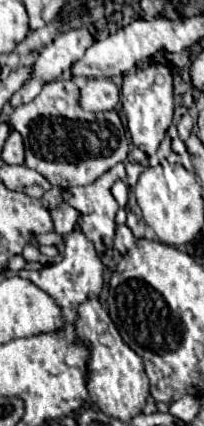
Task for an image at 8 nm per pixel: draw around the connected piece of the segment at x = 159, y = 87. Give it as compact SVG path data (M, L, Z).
M153 64L143 70L131 72L123 78L121 86L121 100L123 110L127 116L127 128L131 132L131 140L137 148L141 148L147 156L155 154L161 140L167 134L167 128L171 126L175 102L173 102L173 76L171 70L163 64Z

